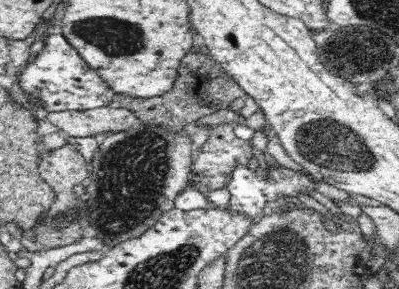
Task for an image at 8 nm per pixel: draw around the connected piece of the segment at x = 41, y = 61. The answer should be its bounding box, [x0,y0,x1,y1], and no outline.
[17,34,115,111]

